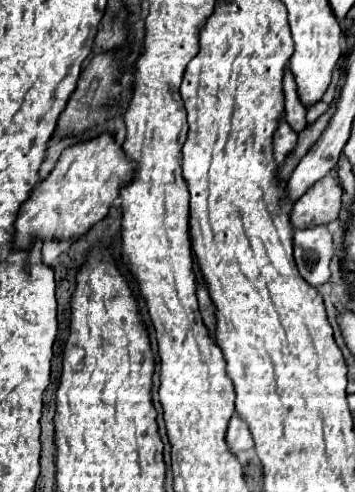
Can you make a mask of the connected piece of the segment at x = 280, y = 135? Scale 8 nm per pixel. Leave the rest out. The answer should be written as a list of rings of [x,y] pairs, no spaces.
[[[281,115],[279,127],[273,135],[273,155],[275,155],[277,165],[283,163],[283,157],[287,155],[287,151],[291,151],[291,145],[295,145],[295,137],[297,137],[297,133],[291,129],[291,125]]]

